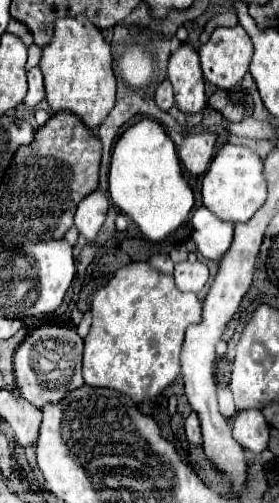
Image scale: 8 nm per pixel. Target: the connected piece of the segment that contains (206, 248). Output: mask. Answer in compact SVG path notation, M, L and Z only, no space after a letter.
M200 206L192 216L192 238L198 246L198 252L204 258L218 260L224 256L224 250L228 250L232 242L232 222L218 220L210 210Z

